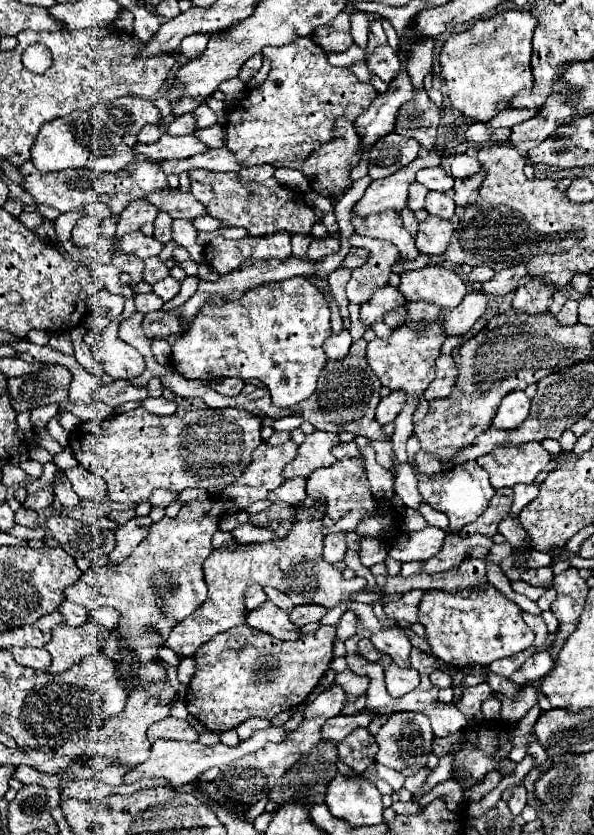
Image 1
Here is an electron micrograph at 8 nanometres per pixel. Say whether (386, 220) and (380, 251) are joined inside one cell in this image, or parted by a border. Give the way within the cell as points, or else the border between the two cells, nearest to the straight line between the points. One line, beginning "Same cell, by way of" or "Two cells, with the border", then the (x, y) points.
Two cells, with the border (354, 234), (391, 242), (393, 245), (395, 245), (395, 247), (399, 248), (399, 259)

